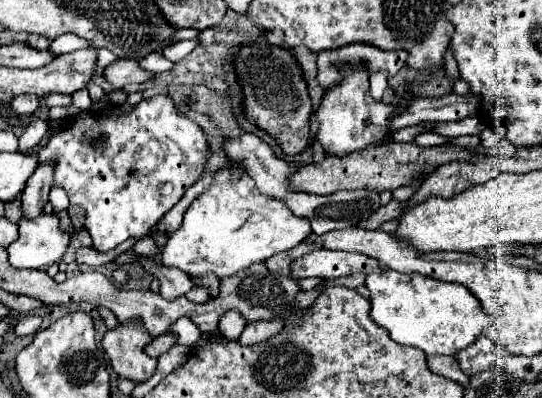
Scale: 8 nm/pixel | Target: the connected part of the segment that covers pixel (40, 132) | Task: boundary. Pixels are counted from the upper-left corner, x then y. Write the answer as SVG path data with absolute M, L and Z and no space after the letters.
M33 118L25 128L23 128L23 134L19 136L19 152L29 152L35 144L41 142L41 138L47 134L49 130L49 122L47 120L41 120L41 118Z

